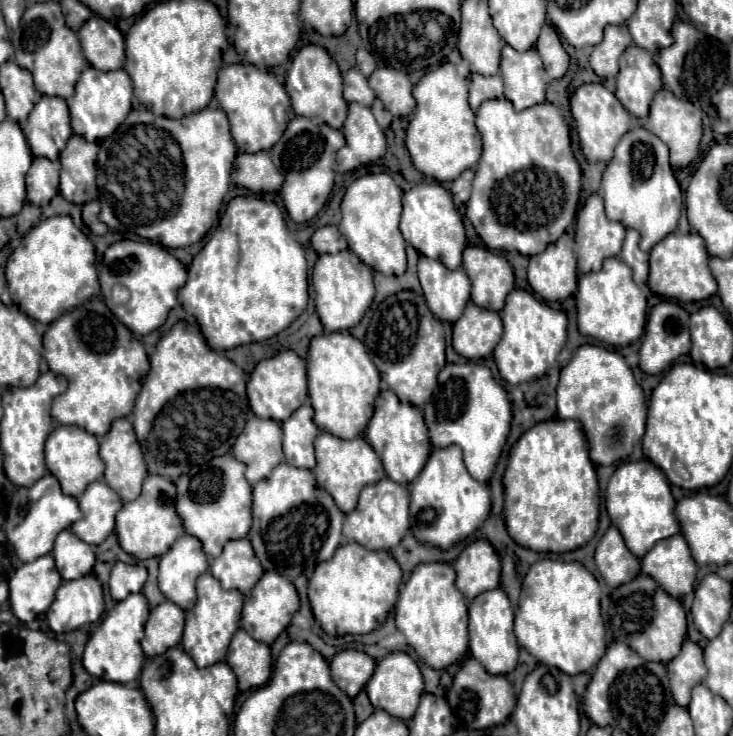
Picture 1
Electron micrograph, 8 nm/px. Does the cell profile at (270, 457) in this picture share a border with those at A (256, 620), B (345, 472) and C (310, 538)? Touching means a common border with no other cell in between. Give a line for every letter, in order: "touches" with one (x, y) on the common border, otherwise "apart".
A: apart
B: apart
C: touches (269, 473)

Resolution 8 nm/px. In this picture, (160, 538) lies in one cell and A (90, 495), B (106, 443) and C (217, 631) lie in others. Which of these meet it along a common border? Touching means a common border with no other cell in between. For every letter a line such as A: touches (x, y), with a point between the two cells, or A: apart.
A: touches (115, 516)
B: touches (139, 493)
C: apart

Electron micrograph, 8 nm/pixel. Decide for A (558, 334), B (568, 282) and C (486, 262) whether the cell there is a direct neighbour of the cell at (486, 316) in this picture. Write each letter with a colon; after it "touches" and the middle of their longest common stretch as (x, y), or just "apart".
A: touches (502, 332)
B: apart
C: touches (483, 308)

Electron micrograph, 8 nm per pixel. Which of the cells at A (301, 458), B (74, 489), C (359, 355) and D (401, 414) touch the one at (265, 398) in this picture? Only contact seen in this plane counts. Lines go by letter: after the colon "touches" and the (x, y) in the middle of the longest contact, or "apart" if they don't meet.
A: touches (294, 412)
B: apart
C: touches (306, 380)
D: apart

